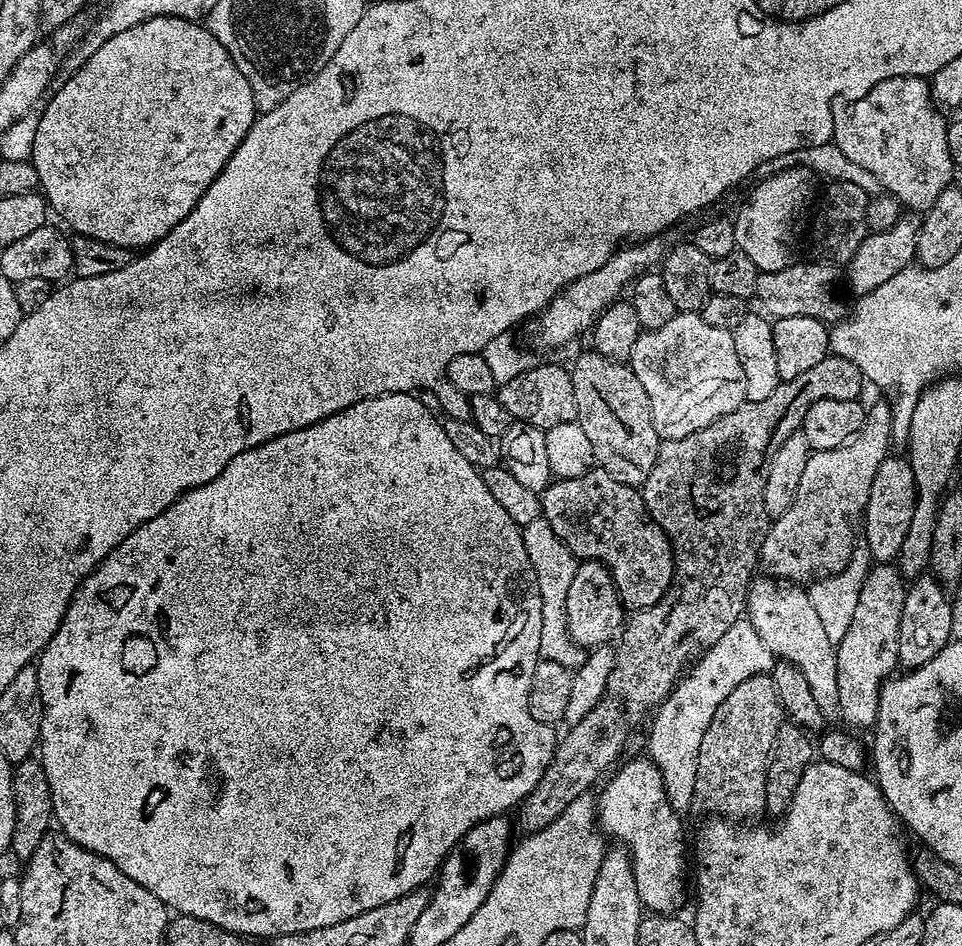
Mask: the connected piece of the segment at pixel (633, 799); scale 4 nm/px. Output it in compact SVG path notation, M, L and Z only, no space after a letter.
M643 758L626 763L614 778L607 782L602 794L597 797L598 824L609 837L612 835L627 846L632 857L632 869L641 905L652 914L672 914L684 900L684 832L676 821L677 813L667 802L660 802L657 806L656 821L648 828L648 780L655 786L660 786L663 782L661 773L650 759Z

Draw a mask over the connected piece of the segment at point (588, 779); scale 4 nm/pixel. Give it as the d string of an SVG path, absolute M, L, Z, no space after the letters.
M829 354L818 362L818 366L798 374L798 378L781 380L770 398L762 398L762 402L745 400L738 410L718 418L710 426L694 434L686 434L686 438L661 443L654 470L650 470L650 478L646 478L642 485L642 495L650 518L663 530L672 547L672 581L666 594L662 594L654 606L637 611L633 615L636 617L633 620L631 617L619 633L605 694L592 712L586 714L577 725L569 727L565 736L563 733L559 737L551 766L542 774L538 786L534 786L531 794L519 805L518 828L519 831L521 828L521 833L531 834L550 826L550 822L554 822L574 798L587 793L592 788L591 784L619 758L628 735L644 719L647 721L653 709L671 693L693 657L718 642L730 624L745 615L748 586L754 576L752 567L757 567L760 547L770 527L770 518L762 502L768 464L778 446L782 446L790 434L801 431L806 410L810 410L814 402L822 398L860 400L864 380L866 384L864 375L854 362Z

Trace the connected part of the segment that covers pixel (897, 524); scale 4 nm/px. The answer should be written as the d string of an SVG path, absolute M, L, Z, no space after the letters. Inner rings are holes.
M890 454L878 466L878 474L870 486L868 501L862 513L864 520L864 540L868 543L867 553L876 564L891 564L899 557L902 542L912 528L916 516L916 492L912 467L903 455Z

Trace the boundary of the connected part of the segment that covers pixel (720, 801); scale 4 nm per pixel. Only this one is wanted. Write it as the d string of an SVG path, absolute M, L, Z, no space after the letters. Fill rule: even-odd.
M759 675L746 678L744 682L740 682L737 687L729 695L726 700L718 706L718 710L714 713L714 718L710 719L710 726L706 729L706 734L702 735L702 746L699 747L698 768L695 775L695 785L693 798L696 802L702 802L709 808L709 813L719 814L721 817L727 818L733 822L748 822L751 816L756 816L759 812L763 813L766 809L766 774L768 773L768 762L772 759L772 750L776 747L776 731L778 726L785 723L784 708L780 705L780 699L776 693L776 683L772 681L771 675Z

